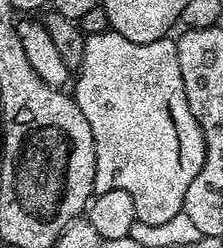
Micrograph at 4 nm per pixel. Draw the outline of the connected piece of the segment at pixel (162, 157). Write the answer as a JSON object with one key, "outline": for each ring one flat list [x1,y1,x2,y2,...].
{"outline":[[112,29,88,36,83,45,82,65,75,72,72,87,71,94,87,117,95,141,94,192,123,189,131,193,137,222,147,225,163,225,163,221,185,210,187,185,191,185,199,169,203,169,205,138,187,105,176,42,166,37,150,43,136,43,127,41,127,37]]}

